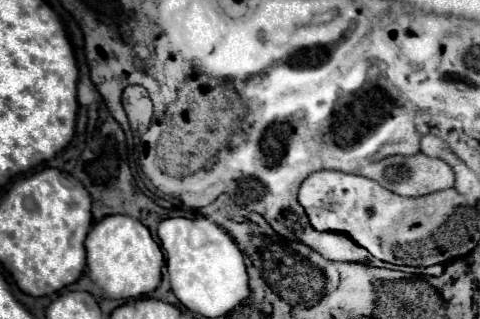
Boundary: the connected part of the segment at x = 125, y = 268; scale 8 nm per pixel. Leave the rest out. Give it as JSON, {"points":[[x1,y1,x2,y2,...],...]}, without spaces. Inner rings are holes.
{"points":[[109,215,93,225,85,241,87,275,111,299,141,297,157,289,165,258,149,229,129,215]]}

